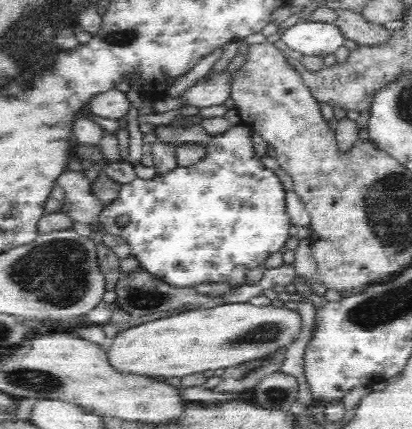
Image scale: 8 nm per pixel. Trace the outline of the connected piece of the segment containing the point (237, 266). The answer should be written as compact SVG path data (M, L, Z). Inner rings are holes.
M245 124L234 125L227 134L215 136L207 145L207 158L190 167L178 166L151 180L138 178L121 186L118 197L99 214L96 227L121 236L142 268L175 289L199 284L227 284L232 289L247 285L251 270L265 264L274 252L284 250L291 225L285 193L273 170L261 163Z

